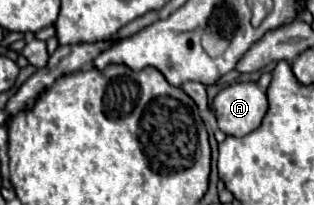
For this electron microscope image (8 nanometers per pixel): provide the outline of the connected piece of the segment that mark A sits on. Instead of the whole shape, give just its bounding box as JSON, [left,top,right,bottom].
[214,83,266,135]

